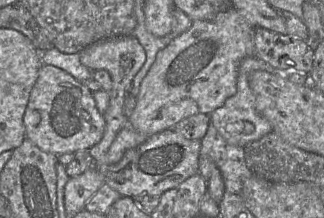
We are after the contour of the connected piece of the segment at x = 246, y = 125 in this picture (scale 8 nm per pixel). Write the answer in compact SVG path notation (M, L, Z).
M257 57L245 58L239 66L237 78L237 91L229 97L223 106L214 110L210 116L210 121L221 134L221 136L231 145L244 147L250 142L259 140L272 131L272 126L267 119L261 116L255 109L255 97L249 86L248 77L253 71L262 70L277 74L282 78L288 79L288 75L296 70L276 69Z

